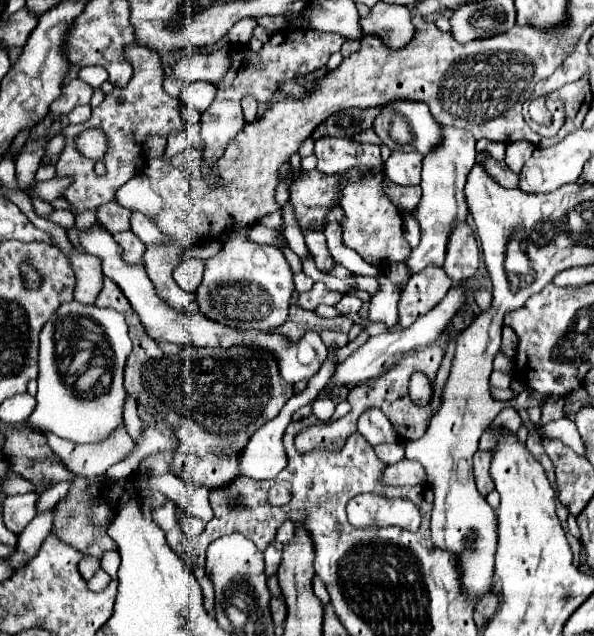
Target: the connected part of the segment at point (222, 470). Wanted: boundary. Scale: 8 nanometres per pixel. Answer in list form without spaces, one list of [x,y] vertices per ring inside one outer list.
[[[104,279],[102,291],[98,293],[96,305],[100,307],[114,307],[126,317],[128,329],[130,329],[130,339],[134,343],[134,349],[126,361],[126,371],[124,371],[124,387],[132,399],[136,399],[138,405],[142,405],[148,413],[152,413],[158,419],[168,419],[170,417],[170,427],[172,431],[182,431],[186,429],[186,435],[190,437],[188,449],[196,453],[196,469],[180,469],[178,473],[184,475],[186,481],[192,481],[194,485],[204,485],[204,487],[218,487],[224,483],[230,483],[238,475],[238,461],[236,455],[244,449],[248,437],[266,421],[274,419],[284,403],[294,395],[292,385],[286,383],[278,375],[278,365],[276,361],[266,353],[258,351],[256,347],[244,347],[236,345],[230,349],[188,349],[184,347],[178,355],[166,355],[162,349],[142,331],[144,327],[140,325],[140,319],[136,311],[130,307],[128,299],[122,295],[122,291],[116,287],[114,281]]]

